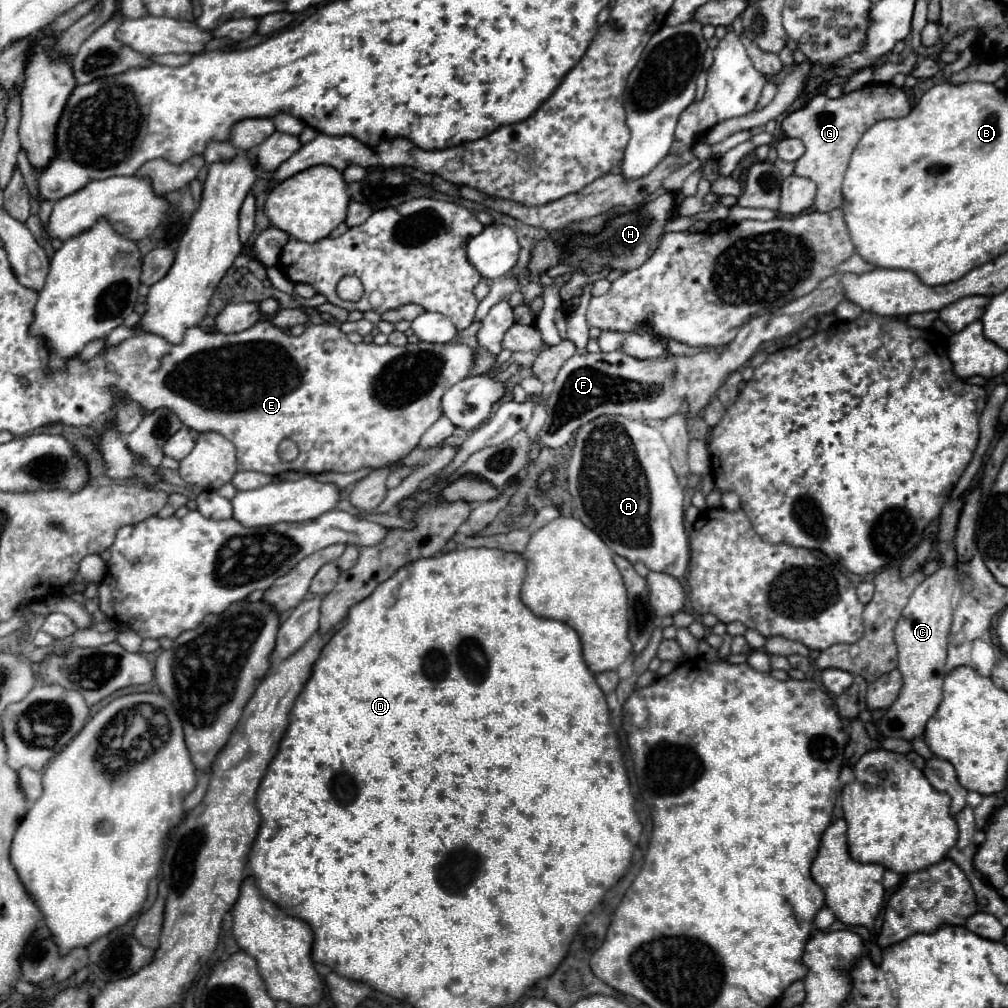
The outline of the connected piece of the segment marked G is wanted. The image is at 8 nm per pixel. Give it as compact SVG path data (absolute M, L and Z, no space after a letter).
M869 84L863 90L857 90L853 94L835 100L819 92L811 96L803 108L783 118L781 122L783 134L789 138L799 138L805 144L805 154L795 162L795 174L811 178L817 184L817 196L815 196L817 212L829 212L843 206L843 194L841 194L843 176L851 152L857 146L859 138L867 132L867 128L885 118L903 118L909 112L911 104L901 88L893 84Z

